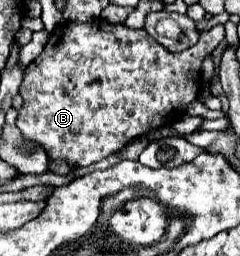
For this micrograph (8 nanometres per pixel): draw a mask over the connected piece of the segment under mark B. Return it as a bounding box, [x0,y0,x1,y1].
[16,18,224,166]

